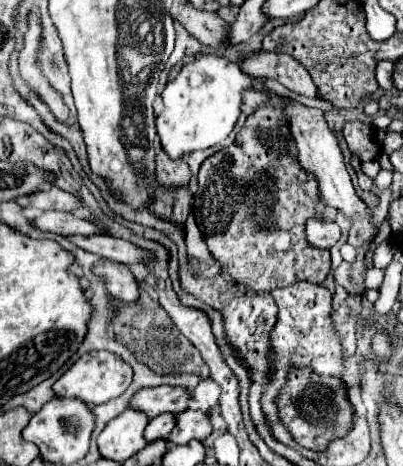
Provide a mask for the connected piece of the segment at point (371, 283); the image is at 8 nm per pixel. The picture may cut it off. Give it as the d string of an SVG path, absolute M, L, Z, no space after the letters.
M377 267L369 269L367 275L365 275L365 287L367 287L367 289L377 289L377 287L381 287L383 277L385 277L385 269L377 269Z

